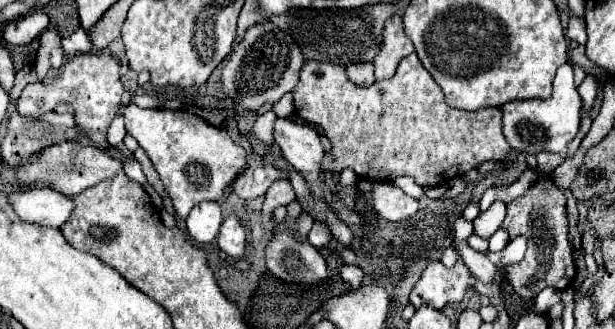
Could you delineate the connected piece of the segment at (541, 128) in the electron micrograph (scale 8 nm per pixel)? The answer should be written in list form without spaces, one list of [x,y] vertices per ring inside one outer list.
[[[562,65],[556,71],[556,79],[554,79],[554,93],[550,99],[528,99],[528,101],[510,101],[502,107],[502,121],[504,121],[504,135],[508,137],[508,143],[514,145],[514,149],[524,149],[526,145],[530,147],[530,143],[526,141],[528,133],[528,125],[526,121],[532,121],[532,129],[534,129],[534,155],[548,151],[548,153],[556,153],[562,155],[562,159],[566,157],[568,145],[570,141],[576,137],[578,133],[578,125],[580,125],[580,109],[582,109],[582,97],[578,95],[578,87],[574,85],[574,73],[572,73],[572,65]]]

